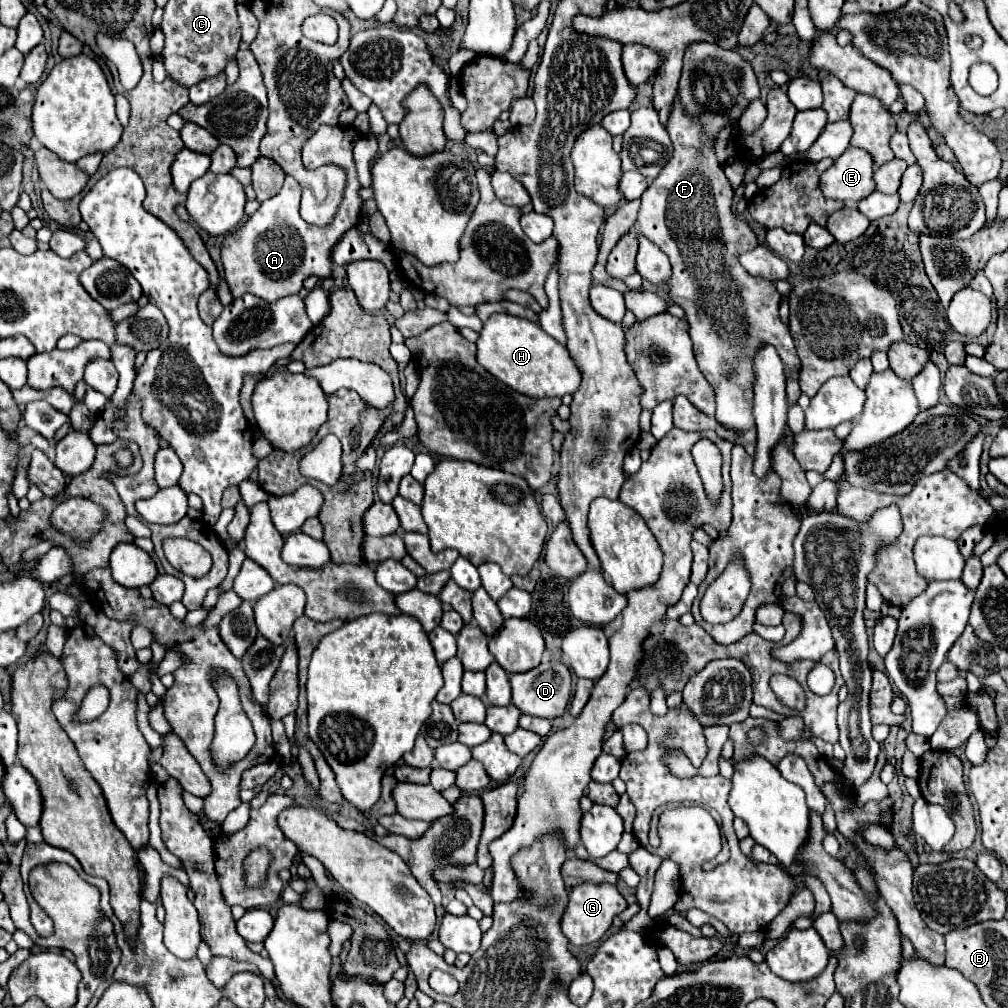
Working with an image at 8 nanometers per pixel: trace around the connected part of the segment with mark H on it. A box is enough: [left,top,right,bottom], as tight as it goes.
[476,313,580,397]

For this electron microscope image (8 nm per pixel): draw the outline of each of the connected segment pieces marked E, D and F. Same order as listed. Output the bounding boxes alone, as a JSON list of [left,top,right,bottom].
[[820,147,874,203],[510,661,572,719],[638,97,800,429]]

